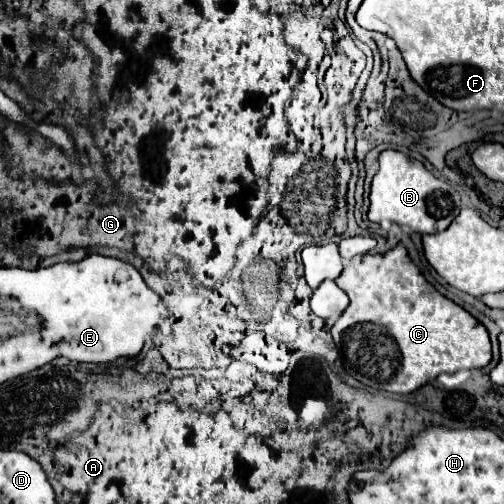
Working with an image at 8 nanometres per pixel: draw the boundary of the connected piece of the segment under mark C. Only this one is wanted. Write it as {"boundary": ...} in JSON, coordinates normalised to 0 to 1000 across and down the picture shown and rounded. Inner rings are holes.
{"boundary":[[[800,488],[744,508],[728,504],[700,512],[665,560],[688,579],[696,603],[657,651],[661,675],[685,734],[724,766],[776,782],[812,782],[863,754],[879,738],[895,742],[907,734],[958,730],[970,722],[974,675],[962,647],[915,607],[875,587],[812,516]]]}

